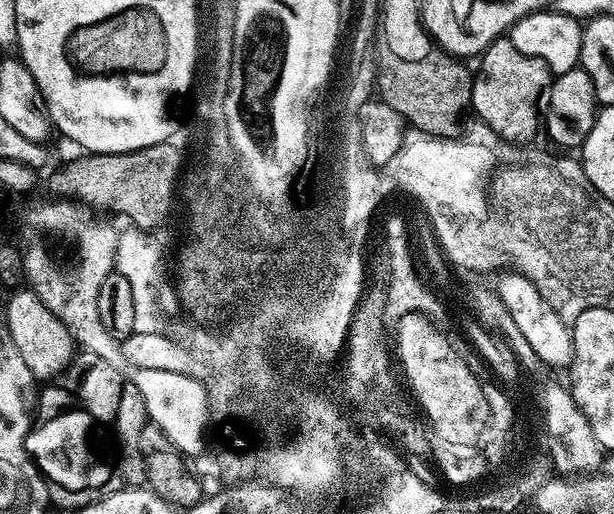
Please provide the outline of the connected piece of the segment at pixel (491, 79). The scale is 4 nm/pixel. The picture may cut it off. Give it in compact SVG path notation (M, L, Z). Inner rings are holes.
M501 37L494 40L483 54L479 56L480 68L475 68L472 80L471 110L493 131L493 136L503 142L513 145L531 144L531 139L542 131L542 100L546 95L546 88L551 84L554 76L551 69L538 57L526 57L526 53L514 49L511 38Z

